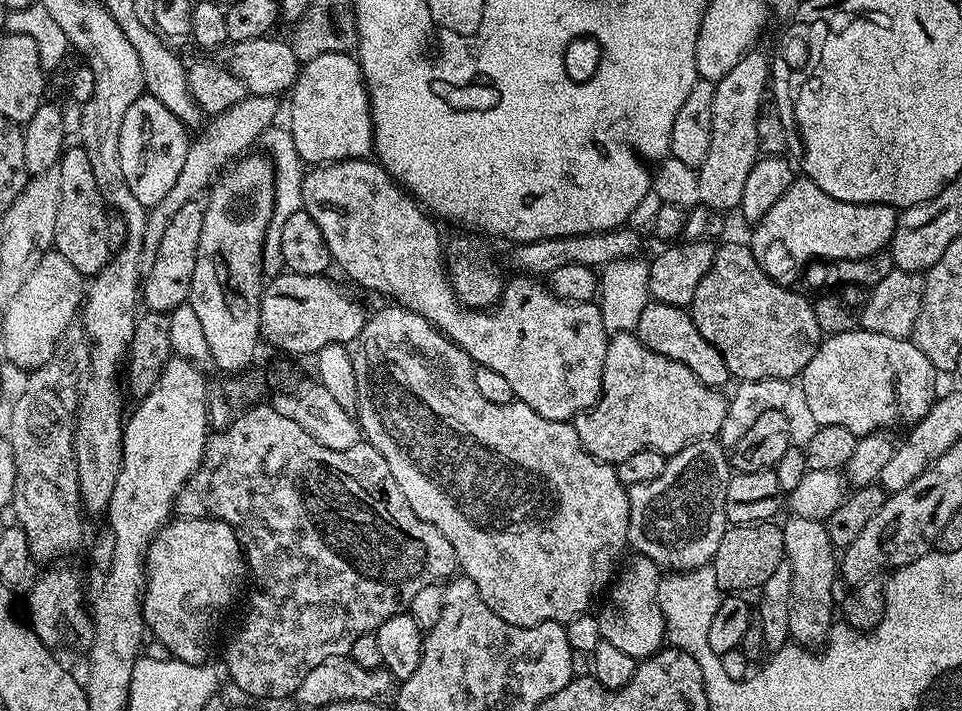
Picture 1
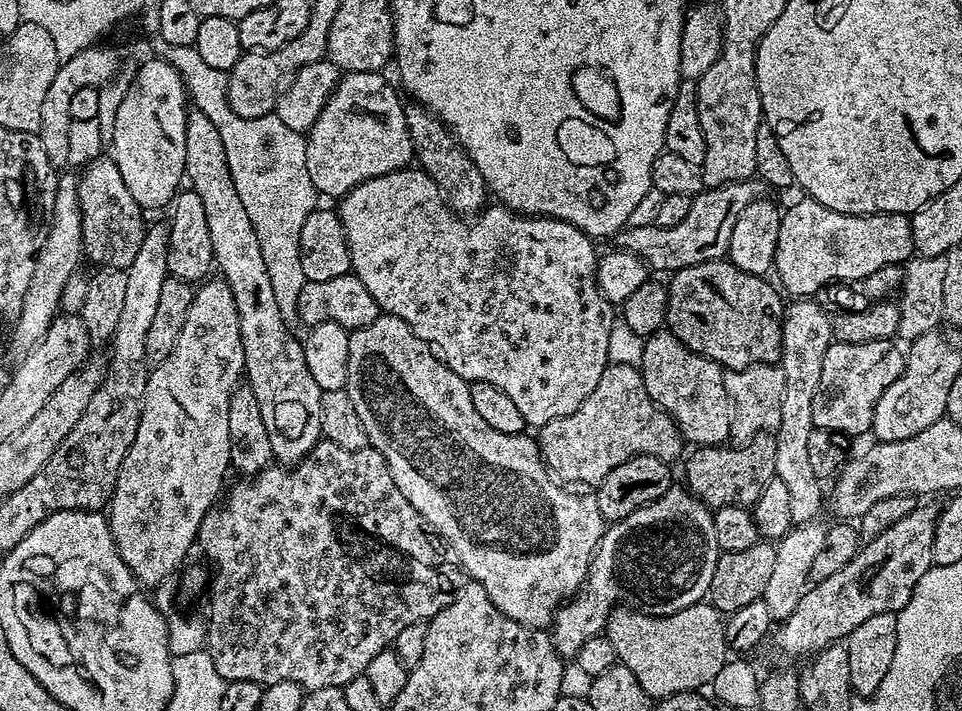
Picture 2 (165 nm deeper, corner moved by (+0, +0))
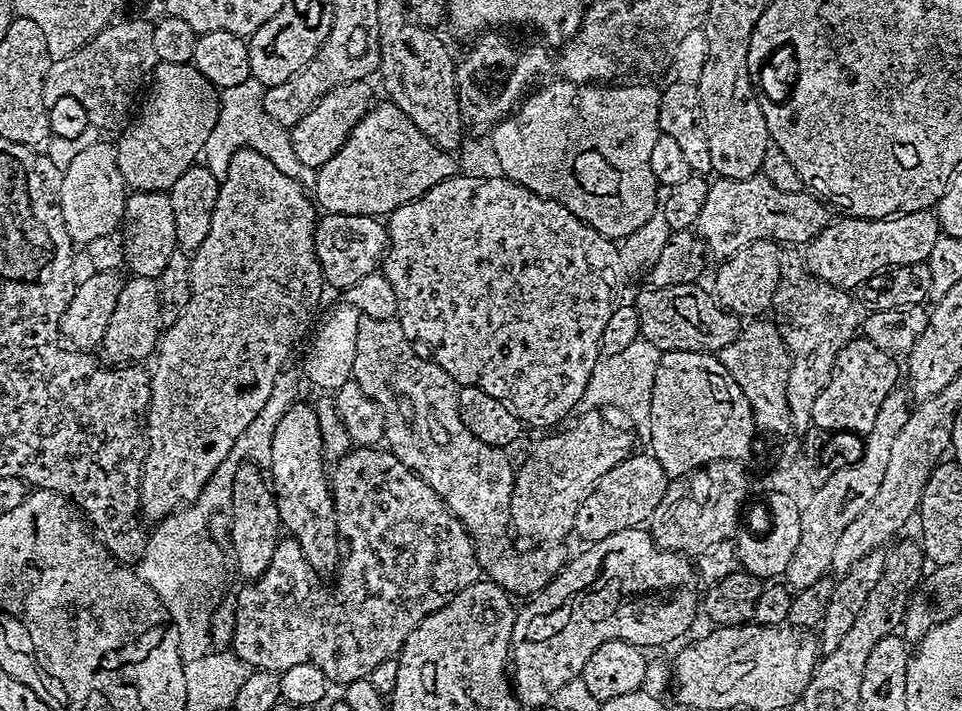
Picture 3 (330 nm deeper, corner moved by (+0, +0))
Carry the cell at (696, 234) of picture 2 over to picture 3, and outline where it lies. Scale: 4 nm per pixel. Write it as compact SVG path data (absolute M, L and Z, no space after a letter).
M762 174L741 180L716 178L711 181L694 231L709 257L723 258L759 240L770 240L780 246L807 246L813 238L822 234L822 230L828 228L828 212L829 205L819 196L813 196L807 190L778 190Z

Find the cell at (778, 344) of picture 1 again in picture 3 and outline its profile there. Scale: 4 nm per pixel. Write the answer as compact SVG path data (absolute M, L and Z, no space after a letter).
M679 284L669 288L645 287L645 292L640 292L634 299L636 317L640 323L640 336L646 342L650 342L661 352L707 352L718 354L722 349L734 342L734 338L740 333L741 321L721 308L715 299L707 291L706 293L696 284Z

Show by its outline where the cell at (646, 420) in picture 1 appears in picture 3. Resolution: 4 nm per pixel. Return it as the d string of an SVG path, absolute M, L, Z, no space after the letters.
M572 424L561 427L559 430L553 431L551 434L544 434L540 441L532 448L532 453L524 460L524 465L515 469L516 481L514 482L514 490L512 491L512 526L517 537L520 536L525 540L528 546L556 546L559 540L570 537L576 531L576 515L578 514L578 506L582 506L582 502L586 502L586 494L590 494L590 490L594 490L594 486L598 482L598 478L602 478L602 474L606 474L606 470L614 470L614 466L618 466L618 462L622 462L633 451L632 436L628 432L619 432L616 428L603 428L600 424Z

